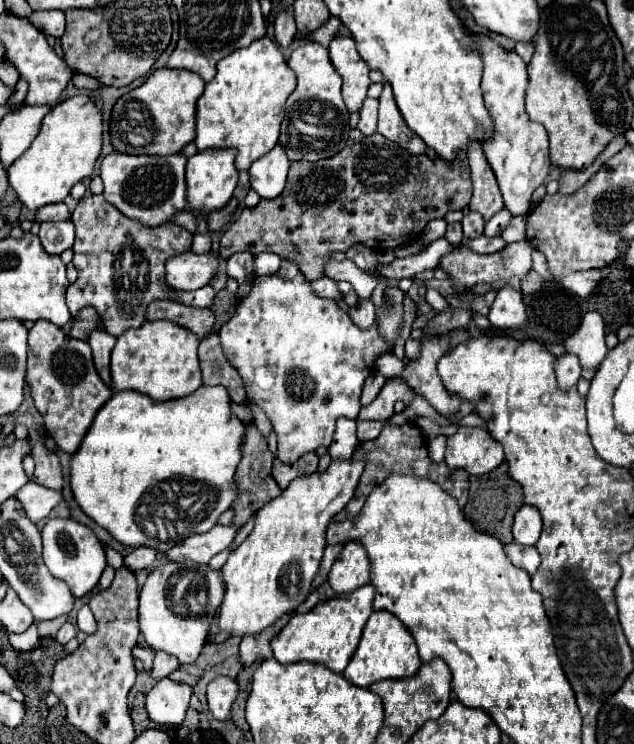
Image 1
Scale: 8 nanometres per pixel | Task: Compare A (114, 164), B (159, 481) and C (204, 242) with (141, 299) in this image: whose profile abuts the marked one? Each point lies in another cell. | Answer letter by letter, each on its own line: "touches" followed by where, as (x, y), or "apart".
A: touches (130, 218)
B: apart
C: touches (192, 242)

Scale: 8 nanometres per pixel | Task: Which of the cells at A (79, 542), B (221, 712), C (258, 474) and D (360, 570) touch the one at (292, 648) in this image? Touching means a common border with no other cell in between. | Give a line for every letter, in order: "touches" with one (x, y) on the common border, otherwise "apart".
A: apart
B: apart
C: apart
D: touches (354, 590)

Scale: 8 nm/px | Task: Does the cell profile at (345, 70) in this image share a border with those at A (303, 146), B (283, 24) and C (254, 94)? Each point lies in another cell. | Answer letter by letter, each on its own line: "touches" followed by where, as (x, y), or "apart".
A: touches (340, 77)
B: apart
C: apart

